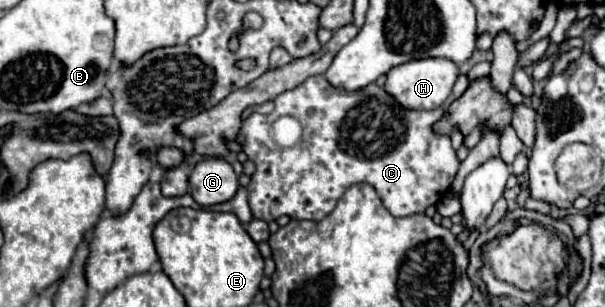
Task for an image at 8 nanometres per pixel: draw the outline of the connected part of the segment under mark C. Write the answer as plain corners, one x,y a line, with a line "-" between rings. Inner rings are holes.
323,75
309,77
299,87
281,93
273,103
273,113
251,113
241,129
247,139
243,151
249,161
255,163
255,173
251,175
251,183
247,187
255,219
275,221
279,215
289,215
291,219
321,221
335,209
339,197
357,183
373,185
383,205
395,217
425,213
429,205
435,205
447,193
459,169
459,159
451,147
451,139
431,133
431,125
443,115
443,107
435,111
407,111
375,83
363,87
361,91
343,91
333,87
-
283,115
295,117
303,127
301,143
295,147
279,147
271,137
273,121

